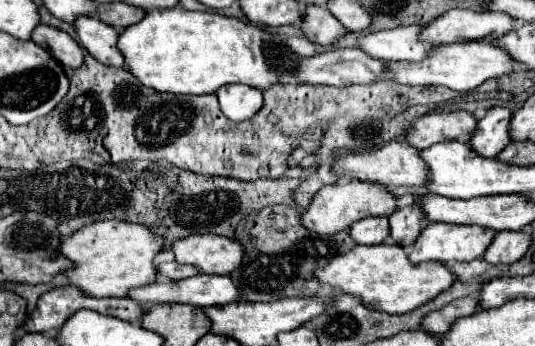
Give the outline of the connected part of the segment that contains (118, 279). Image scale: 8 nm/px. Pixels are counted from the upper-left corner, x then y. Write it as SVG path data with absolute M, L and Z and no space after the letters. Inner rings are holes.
M101 220L101 222L93 222L89 226L83 226L73 236L63 238L63 242L59 246L61 254L67 256L71 262L75 262L75 268L65 272L71 280L71 284L79 286L85 294L95 296L95 298L103 298L103 296L127 298L129 290L155 282L157 268L155 268L153 260L161 252L161 248L163 248L163 238L159 238L159 234L147 230L147 226L137 226L137 224L123 222L123 220Z

